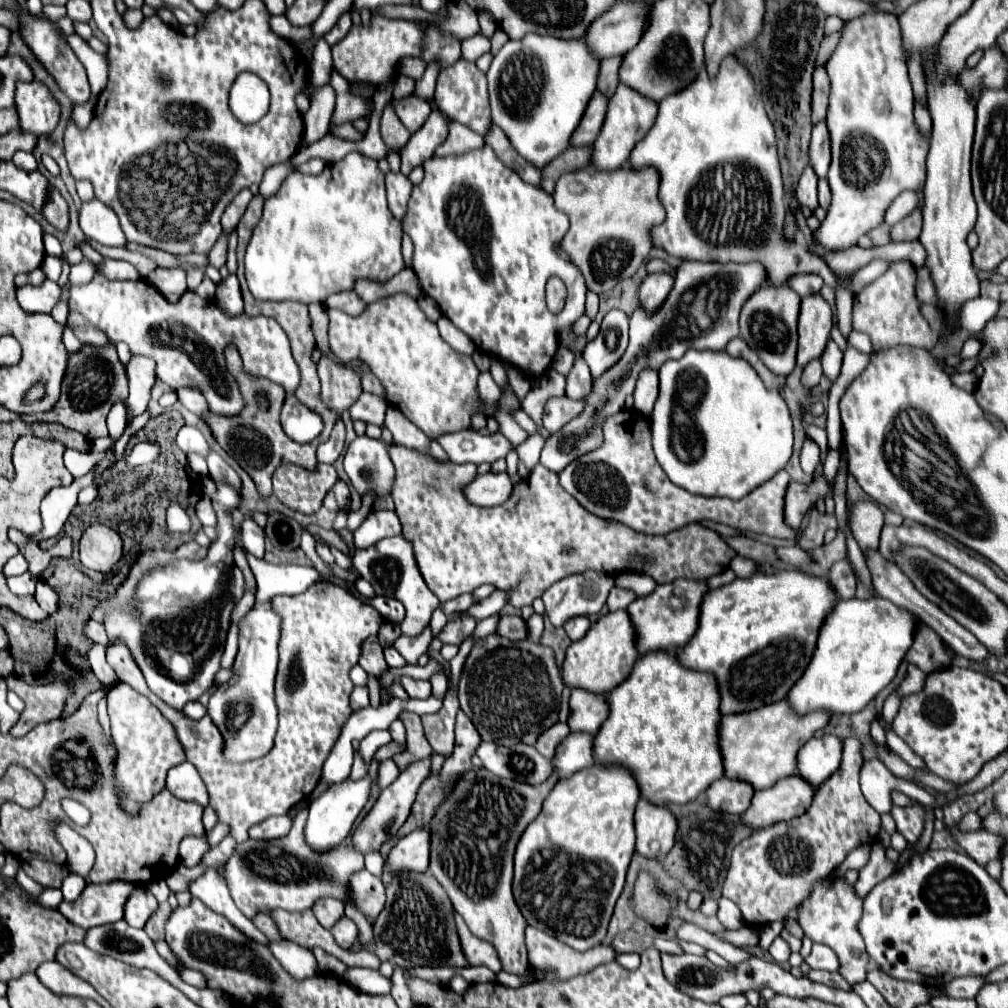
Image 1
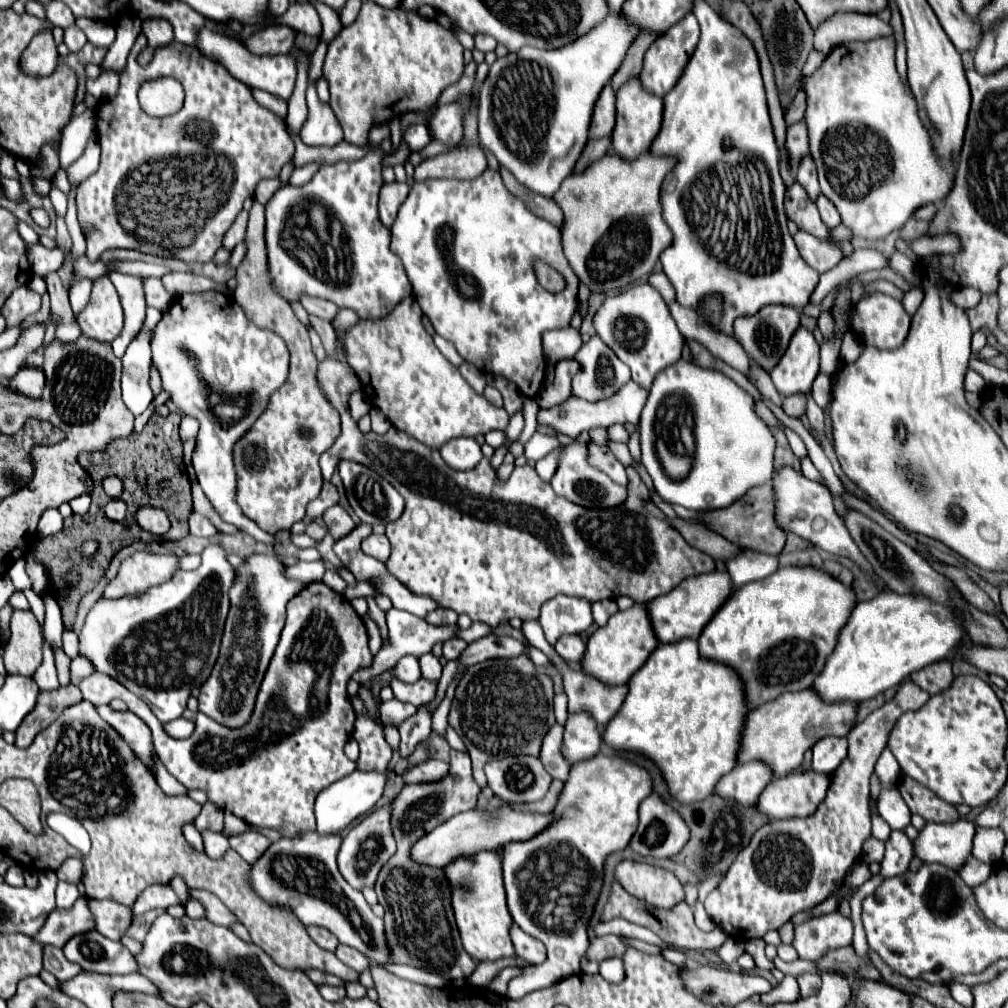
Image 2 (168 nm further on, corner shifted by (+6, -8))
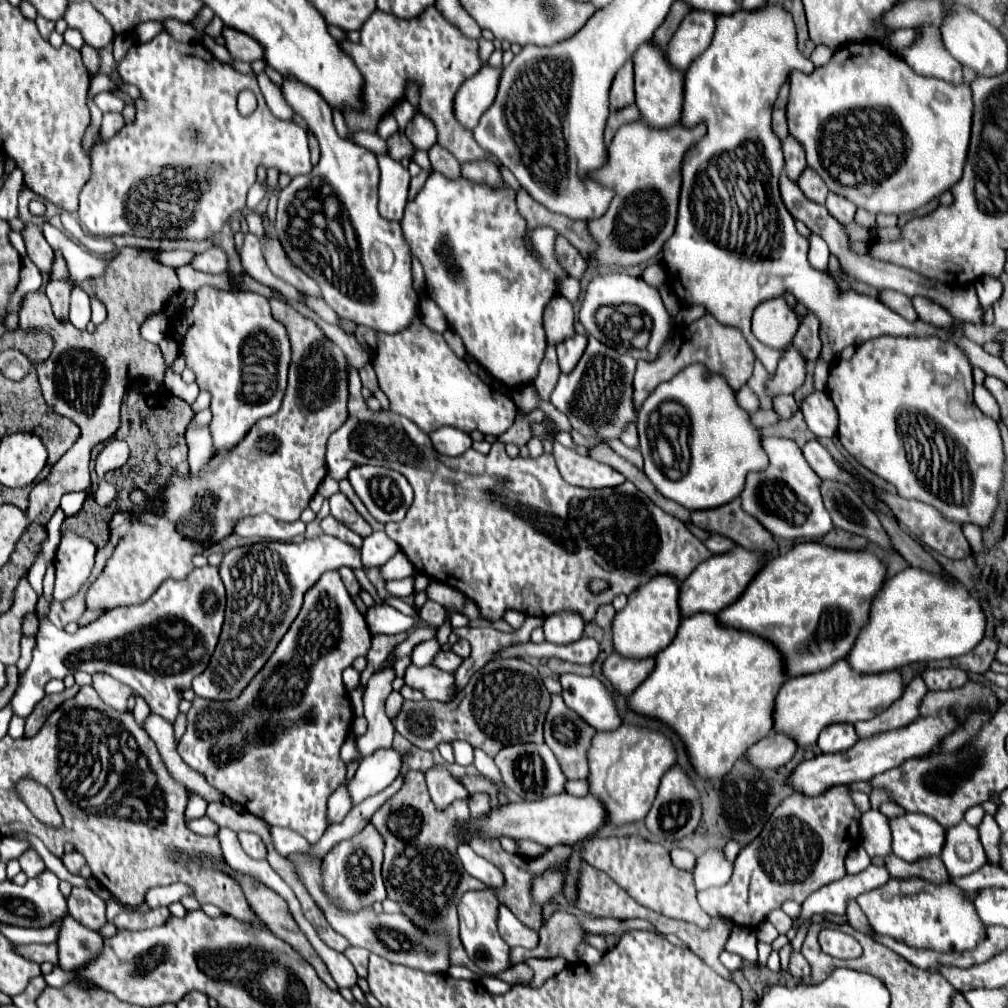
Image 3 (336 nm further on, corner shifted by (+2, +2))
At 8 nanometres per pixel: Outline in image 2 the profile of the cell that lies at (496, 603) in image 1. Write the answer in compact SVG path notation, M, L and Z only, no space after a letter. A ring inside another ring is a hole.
M392 608L392 610L386 614L386 620L388 620L388 630L390 630L390 644L384 646L384 648L378 652L378 656L374 658L374 662L372 662L368 668L360 668L360 670L356 670L356 674L352 674L352 680L354 680L354 682L348 682L348 694L350 694L350 698L356 696L356 692L358 692L358 688L360 688L358 684L366 684L366 682L374 680L376 676L380 676L382 672L394 668L396 662L398 662L402 656L412 654L412 656L420 658L422 654L430 652L436 642L446 642L446 640L454 638L454 634L456 634L456 630L458 630L456 624L454 624L454 626L442 626L442 628L438 628L438 626L428 626L428 622L424 622L422 618L412 616L412 614L408 614L408 612L402 612L402 610L396 610L396 608Z

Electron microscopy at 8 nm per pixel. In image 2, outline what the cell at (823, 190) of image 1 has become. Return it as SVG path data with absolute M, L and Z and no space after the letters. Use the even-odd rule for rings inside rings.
M818 196L816 200L816 206L820 210L820 216L822 216L822 222L828 226L828 228L836 228L842 220L840 220L840 214L836 210L836 206L826 198L826 196Z

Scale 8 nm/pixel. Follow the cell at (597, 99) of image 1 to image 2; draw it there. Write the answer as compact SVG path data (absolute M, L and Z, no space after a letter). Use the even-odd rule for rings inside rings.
M606 84L596 102L596 108L594 108L590 138L610 136L614 126L616 126L616 92L614 92L612 84Z

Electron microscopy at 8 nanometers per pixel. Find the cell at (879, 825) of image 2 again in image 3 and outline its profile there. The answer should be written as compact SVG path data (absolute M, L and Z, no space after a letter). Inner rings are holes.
M864 814L860 820L860 846L874 856L886 858L892 852L888 818L884 814Z

